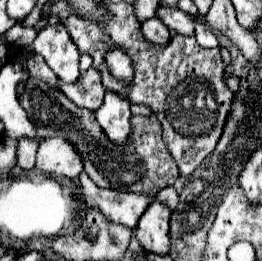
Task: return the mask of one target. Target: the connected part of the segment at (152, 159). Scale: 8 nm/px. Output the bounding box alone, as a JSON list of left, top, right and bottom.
[20,76,178,194]

